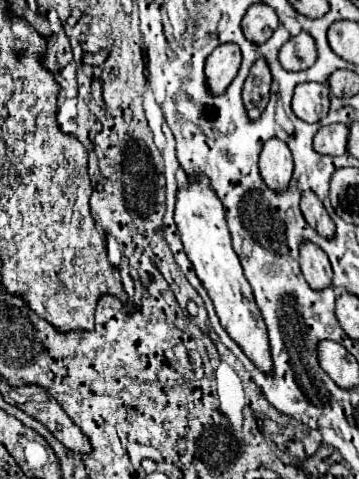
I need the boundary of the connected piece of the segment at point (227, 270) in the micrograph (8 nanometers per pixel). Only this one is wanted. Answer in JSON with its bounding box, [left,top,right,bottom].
[174,179,272,375]

